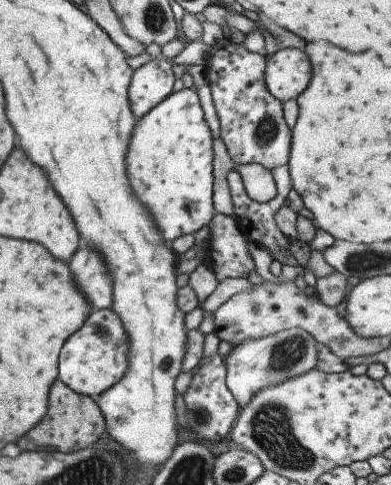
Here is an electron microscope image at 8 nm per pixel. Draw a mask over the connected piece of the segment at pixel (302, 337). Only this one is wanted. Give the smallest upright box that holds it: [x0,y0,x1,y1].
[225,327,318,408]

